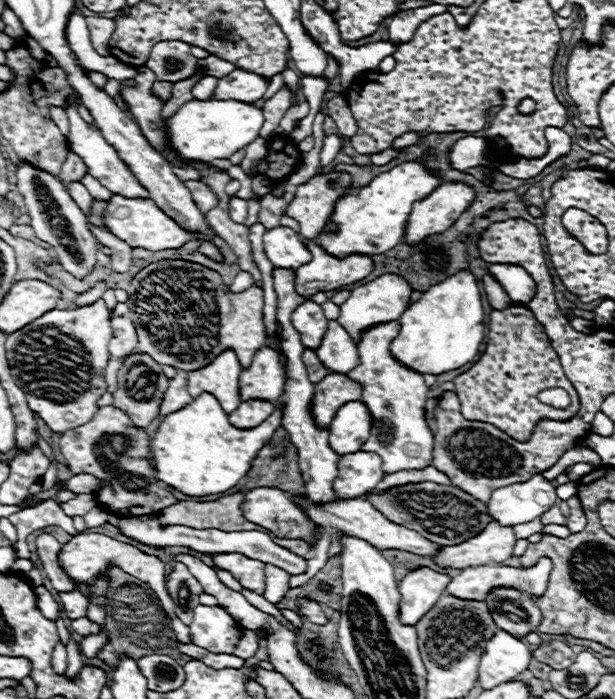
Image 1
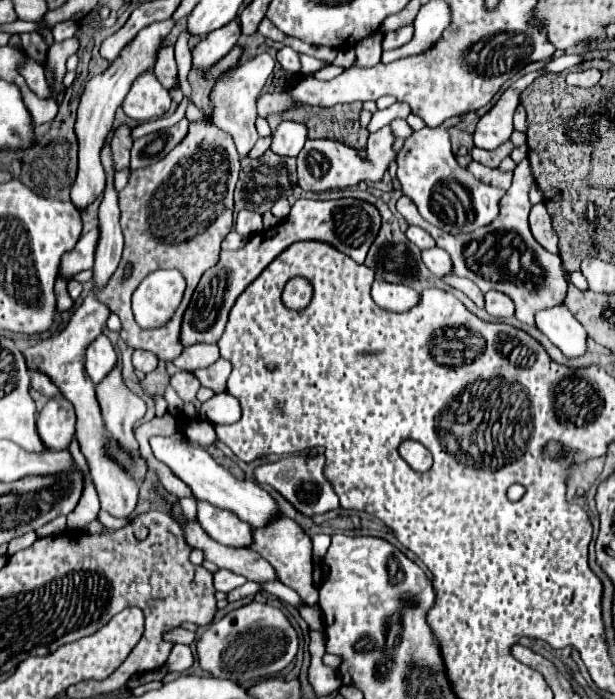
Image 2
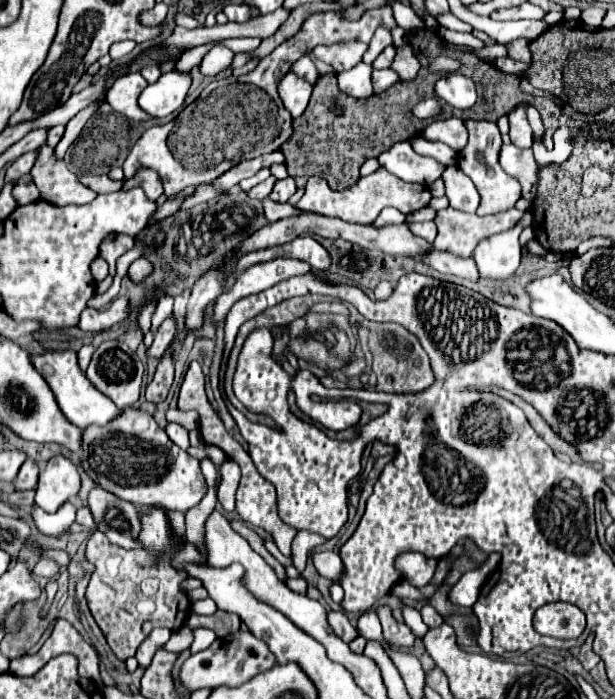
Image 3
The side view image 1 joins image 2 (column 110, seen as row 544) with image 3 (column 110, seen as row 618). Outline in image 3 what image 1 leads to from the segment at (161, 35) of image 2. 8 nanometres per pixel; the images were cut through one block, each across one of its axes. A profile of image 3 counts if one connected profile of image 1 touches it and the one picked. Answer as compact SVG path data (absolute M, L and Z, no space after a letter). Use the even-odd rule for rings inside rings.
M389 4L377 10L368 10L358 22L346 22L332 12L312 14L302 24L302 30L282 42L272 54L262 58L254 72L210 82L192 108L184 108L172 122L164 126L148 128L128 154L124 162L124 174L121 167L114 167L108 176L112 180L122 180L124 176L130 178L136 174L136 170L142 166L152 168L158 170L164 182L166 198L174 198L184 190L214 182L242 160L280 150L280 146L292 138L292 116L278 96L278 82L282 76L290 72L296 60L310 54L314 46L328 46L338 40L370 42L376 28L380 26L389 31L398 26Z

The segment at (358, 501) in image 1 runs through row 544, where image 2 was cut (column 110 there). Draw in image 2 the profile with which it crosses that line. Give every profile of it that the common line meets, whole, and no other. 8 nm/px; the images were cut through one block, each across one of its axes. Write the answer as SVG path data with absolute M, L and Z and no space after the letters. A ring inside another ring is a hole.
M118 366L96 386L96 396L110 438L118 442L120 450L140 456L140 448L134 438L134 422L144 418L146 402L124 386L122 370Z

